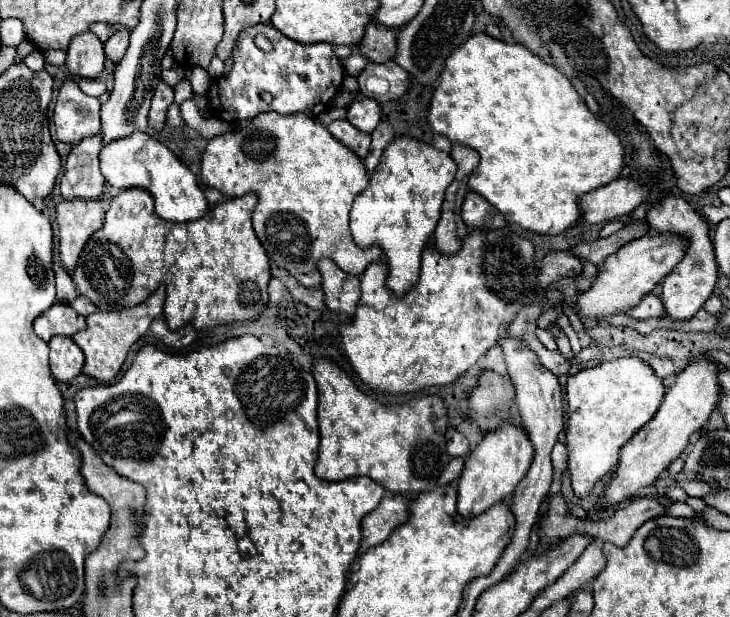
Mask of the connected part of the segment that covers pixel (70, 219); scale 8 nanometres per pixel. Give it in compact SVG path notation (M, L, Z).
M61 200L57 204L57 222L61 230L61 262L71 272L79 260L83 244L105 222L101 200Z

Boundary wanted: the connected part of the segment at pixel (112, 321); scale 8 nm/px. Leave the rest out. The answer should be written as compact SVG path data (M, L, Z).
M161 284L143 304L115 312L95 312L87 316L87 328L71 336L85 354L83 374L97 378L101 382L113 382L127 358L129 348L149 330L151 322L163 314L163 302L165 302L165 284Z

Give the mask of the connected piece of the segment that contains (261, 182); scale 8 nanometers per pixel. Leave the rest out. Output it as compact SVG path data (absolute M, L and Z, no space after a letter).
M261 112L245 128L211 138L201 160L201 182L219 190L227 198L243 196L251 190L257 192L259 202L253 212L253 228L259 242L275 266L287 270L307 288L321 288L321 272L317 262L323 258L333 260L347 274L361 276L367 264L377 262L383 256L379 246L357 246L349 232L349 210L353 198L369 184L367 168L359 156L353 156L353 152L345 148L345 144L333 140L329 130L313 116L279 116L277 112Z

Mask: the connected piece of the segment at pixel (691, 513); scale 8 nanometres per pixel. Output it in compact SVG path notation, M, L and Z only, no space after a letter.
M686 503L672 504L672 507L669 507L665 514L673 517L688 517L688 518L700 516L697 511L693 510Z

